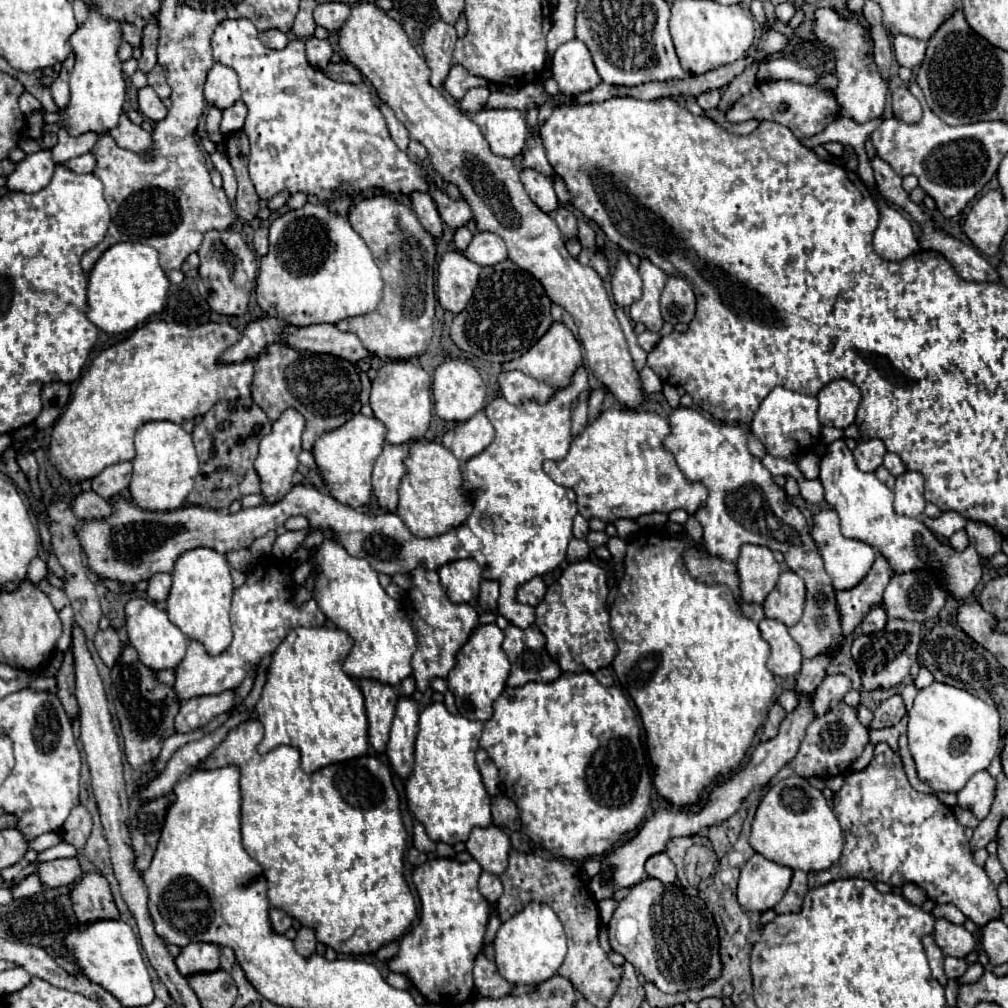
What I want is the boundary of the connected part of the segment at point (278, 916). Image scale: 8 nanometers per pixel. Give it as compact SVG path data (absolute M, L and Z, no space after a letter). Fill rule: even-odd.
M270 909L270 923L272 923L272 929L276 933L284 933L290 925L292 925L292 919L282 911L282 909Z

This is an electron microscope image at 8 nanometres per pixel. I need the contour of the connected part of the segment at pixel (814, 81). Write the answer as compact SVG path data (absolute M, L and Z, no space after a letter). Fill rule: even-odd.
M772 59L760 65L758 81L798 81L804 85L818 85L820 75L814 69L798 65L796 61Z

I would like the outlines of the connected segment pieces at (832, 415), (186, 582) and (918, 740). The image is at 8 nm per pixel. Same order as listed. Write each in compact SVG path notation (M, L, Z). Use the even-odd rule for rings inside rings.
M836 379L818 393L818 403L818 419L822 421L822 425L846 429L856 419L860 391L854 383L846 379Z
M198 547L182 553L174 565L172 589L166 601L166 613L170 621L192 641L202 641L210 655L224 653L232 641L230 629L230 601L234 595L230 567L224 555L214 549Z
M932 683L930 687L920 689L914 699L914 707L908 719L908 743L920 781L928 783L934 791L958 793L974 773L986 769L990 761L998 757L998 709L986 705L982 699L964 689Z

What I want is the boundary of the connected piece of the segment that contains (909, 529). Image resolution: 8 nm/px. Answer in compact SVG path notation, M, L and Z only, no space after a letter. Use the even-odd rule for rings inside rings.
M838 439L830 443L820 457L820 481L826 493L826 501L836 513L840 515L842 521L842 533L850 539L860 539L878 549L888 561L890 567L896 573L906 573L914 571L920 567L932 567L940 571L944 589L956 597L968 597L976 583L982 577L982 567L980 567L980 555L976 553L974 545L970 543L964 551L954 551L948 541L938 539L934 533L930 533L922 521L912 519L912 517L902 517L894 511L894 493L888 489L884 483L876 479L874 473L864 473L856 467L854 455L844 443L844 439Z

